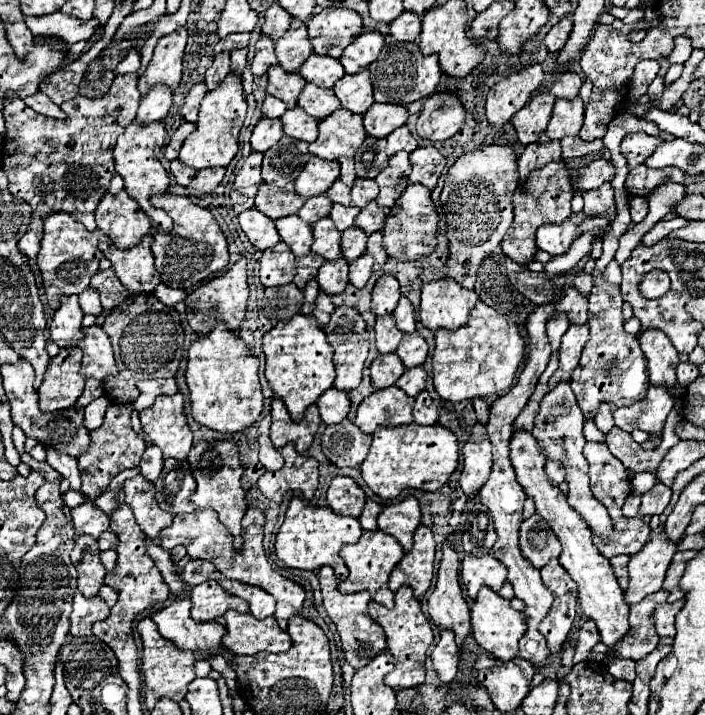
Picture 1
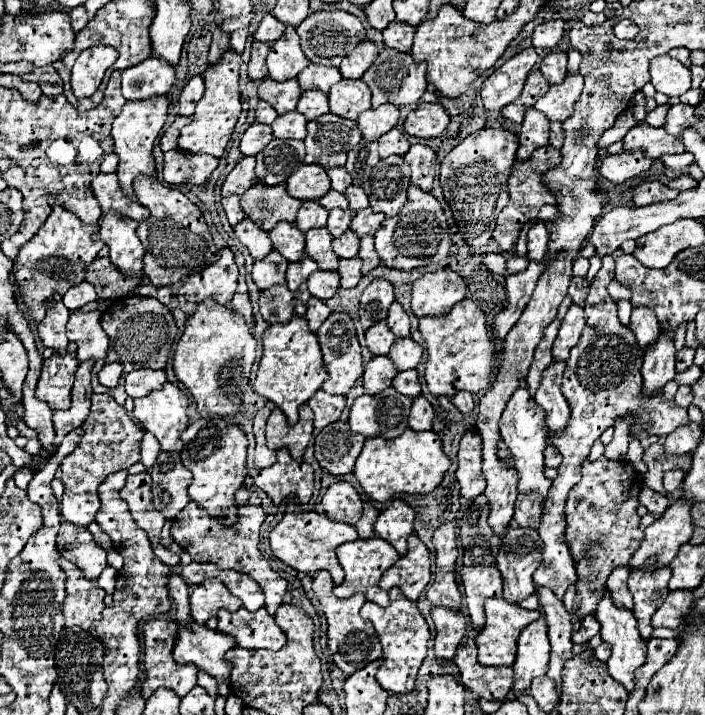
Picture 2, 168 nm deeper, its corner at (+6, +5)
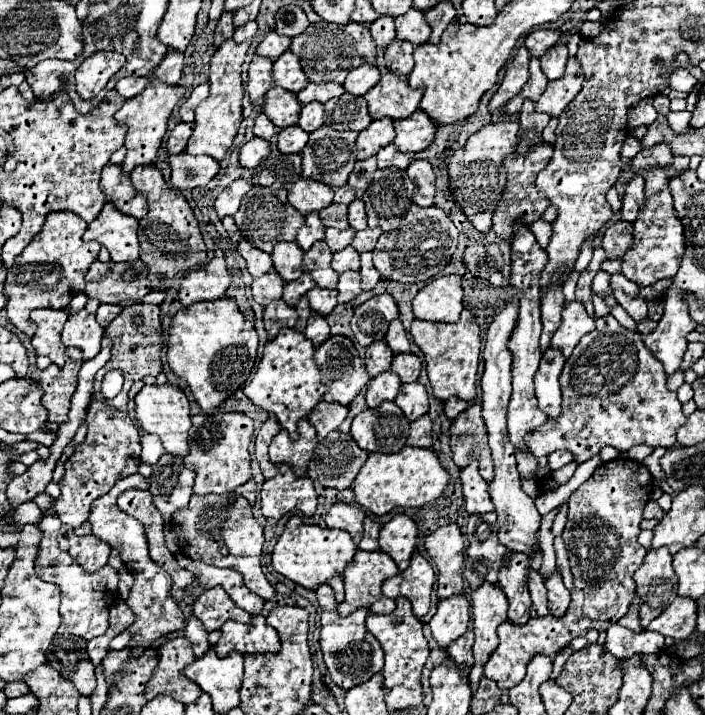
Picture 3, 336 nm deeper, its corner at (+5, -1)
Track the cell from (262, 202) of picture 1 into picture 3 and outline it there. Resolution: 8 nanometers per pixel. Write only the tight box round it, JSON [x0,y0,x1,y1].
[234,185,304,253]

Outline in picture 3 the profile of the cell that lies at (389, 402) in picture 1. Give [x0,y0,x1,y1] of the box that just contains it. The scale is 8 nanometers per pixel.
[352,401,410,453]

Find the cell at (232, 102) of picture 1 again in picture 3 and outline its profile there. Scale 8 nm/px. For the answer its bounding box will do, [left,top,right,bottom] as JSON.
[186,39,250,161]

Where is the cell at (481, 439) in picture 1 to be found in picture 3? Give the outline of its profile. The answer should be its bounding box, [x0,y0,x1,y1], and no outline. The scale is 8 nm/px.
[460,463,494,513]

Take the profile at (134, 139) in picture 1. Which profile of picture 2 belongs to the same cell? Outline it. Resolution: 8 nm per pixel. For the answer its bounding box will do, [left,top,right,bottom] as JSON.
[111,97,169,199]

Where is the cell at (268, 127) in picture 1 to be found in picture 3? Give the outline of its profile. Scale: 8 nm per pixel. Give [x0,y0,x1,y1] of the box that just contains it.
[240,137,270,167]

